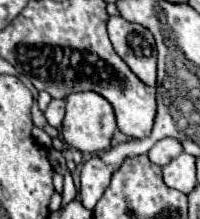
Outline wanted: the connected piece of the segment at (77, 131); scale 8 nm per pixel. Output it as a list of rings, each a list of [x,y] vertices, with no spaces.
[[[75,92],[75,94],[69,94],[65,98],[65,102],[67,102],[67,114],[65,114],[63,126],[61,126],[63,142],[69,148],[81,150],[83,154],[87,154],[87,152],[95,154],[95,152],[101,152],[101,150],[109,148],[113,132],[117,130],[111,104],[95,92]]]

